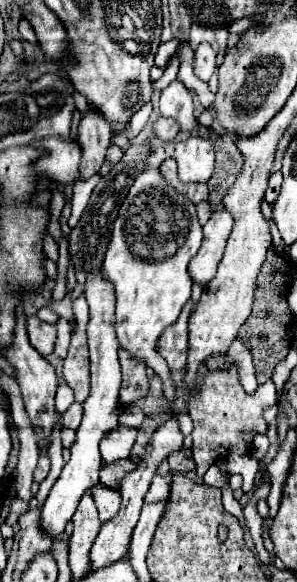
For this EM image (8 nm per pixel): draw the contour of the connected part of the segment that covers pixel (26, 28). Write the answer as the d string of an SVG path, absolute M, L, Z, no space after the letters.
M22 18L20 20L18 29L23 40L28 41L32 44L38 44L36 34L30 22L26 18Z

